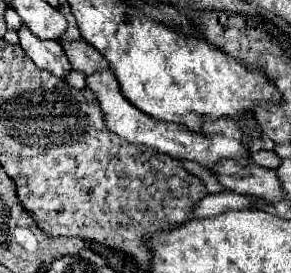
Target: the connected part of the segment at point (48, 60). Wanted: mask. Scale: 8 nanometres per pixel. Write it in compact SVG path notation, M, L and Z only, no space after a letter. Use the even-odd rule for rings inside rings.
M22 25L22 29L18 31L20 35L20 45L26 49L26 53L30 55L30 59L40 65L42 69L50 71L52 75L64 79L72 67L68 63L68 57L64 55L64 49L58 41L42 41L32 37L32 33L28 33L28 27Z

